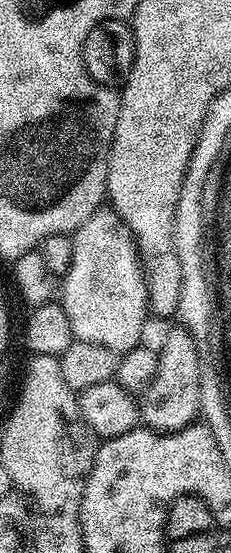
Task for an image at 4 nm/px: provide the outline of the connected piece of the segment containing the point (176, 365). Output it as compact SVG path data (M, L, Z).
M176 324L164 338L164 343L158 346L160 359L158 360L158 376L154 376L154 384L145 390L142 395L142 422L147 429L156 430L159 434L173 434L191 426L197 421L200 413L200 385L198 384L198 348L194 344L194 336L185 330L183 326Z

